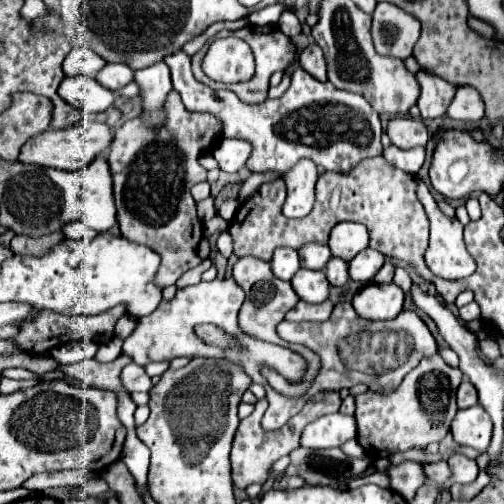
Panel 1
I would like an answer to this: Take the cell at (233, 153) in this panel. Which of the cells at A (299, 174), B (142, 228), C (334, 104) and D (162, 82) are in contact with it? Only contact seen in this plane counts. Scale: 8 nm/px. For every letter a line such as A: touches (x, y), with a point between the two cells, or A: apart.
A: apart
B: touches (216, 144)
C: touches (243, 139)
D: apart

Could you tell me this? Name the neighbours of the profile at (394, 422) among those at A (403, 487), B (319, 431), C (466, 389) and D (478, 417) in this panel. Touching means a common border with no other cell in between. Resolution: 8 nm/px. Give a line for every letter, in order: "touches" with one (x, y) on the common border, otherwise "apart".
A: touches (381, 457)
B: touches (356, 426)
C: touches (456, 392)
D: touches (451, 422)

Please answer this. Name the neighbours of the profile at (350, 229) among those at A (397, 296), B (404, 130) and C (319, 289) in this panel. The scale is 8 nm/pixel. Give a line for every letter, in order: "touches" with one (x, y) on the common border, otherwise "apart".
A: apart
B: apart
C: apart

